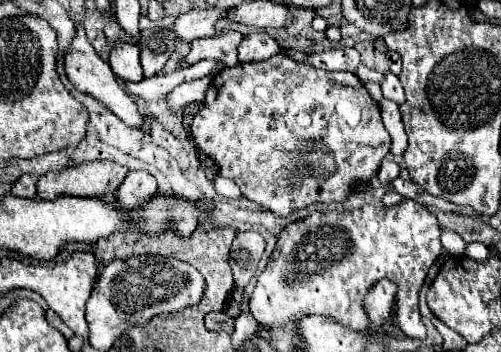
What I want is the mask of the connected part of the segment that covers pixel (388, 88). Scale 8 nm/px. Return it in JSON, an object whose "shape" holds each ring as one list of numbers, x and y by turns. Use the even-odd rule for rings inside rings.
{"shape":[[391,71,383,73,383,81,381,81,381,91,385,99,391,99,395,103,403,103,405,101,405,93,401,87,401,81,397,79,397,75,393,75]]}

